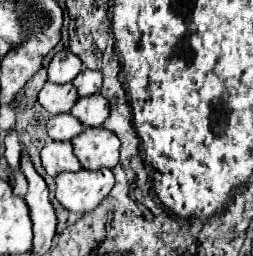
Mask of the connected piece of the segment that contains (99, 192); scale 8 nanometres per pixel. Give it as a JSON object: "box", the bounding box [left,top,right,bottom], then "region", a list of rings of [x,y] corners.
{"box":[56,169,114,213],"region":[[[110,169],[78,173],[60,173],[56,181],[56,199],[62,207],[74,213],[88,213],[96,209],[114,187],[114,175]]]}

